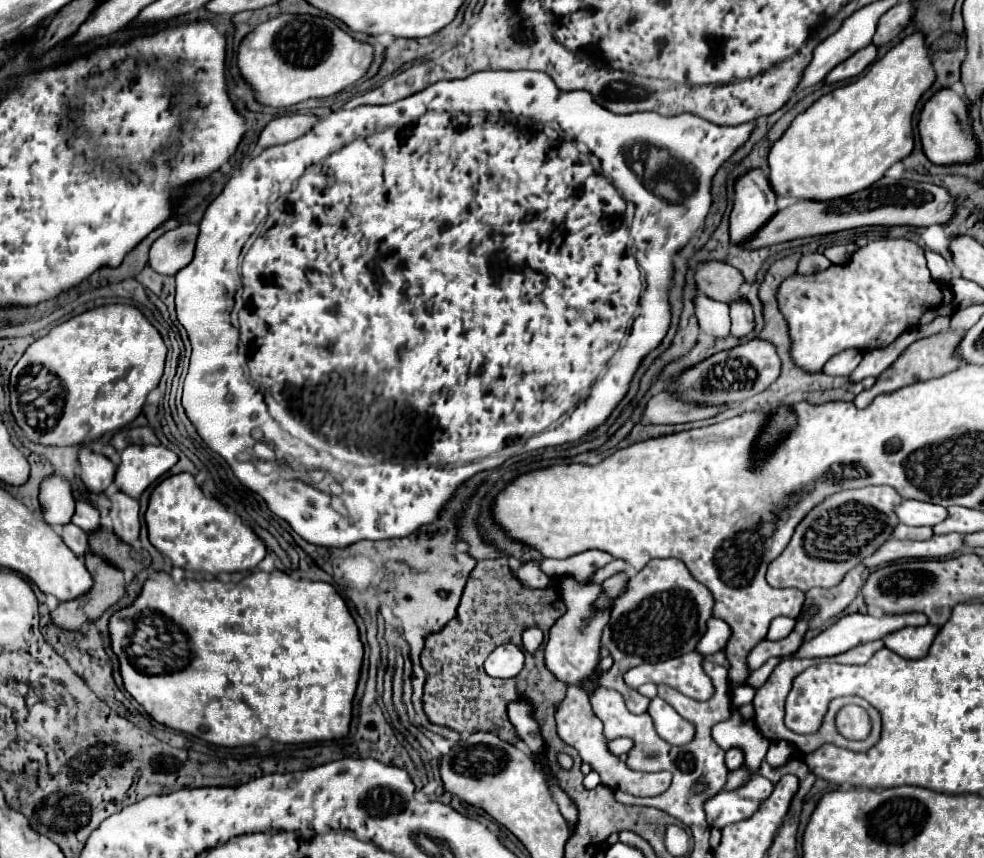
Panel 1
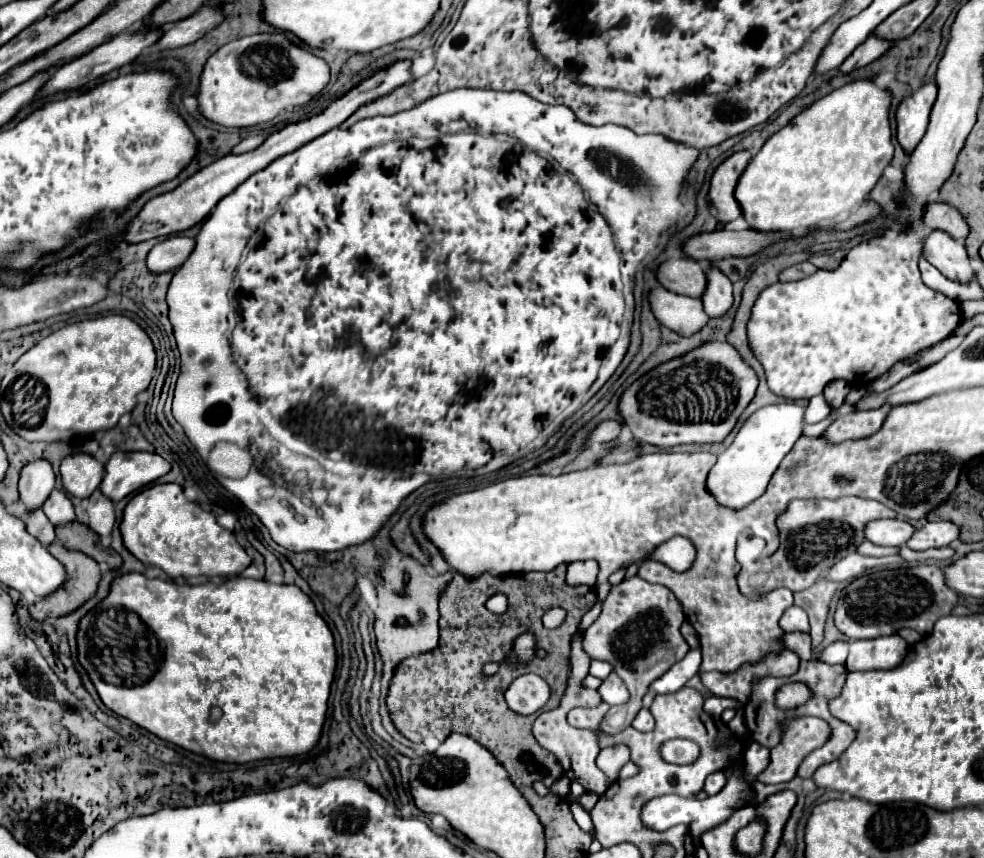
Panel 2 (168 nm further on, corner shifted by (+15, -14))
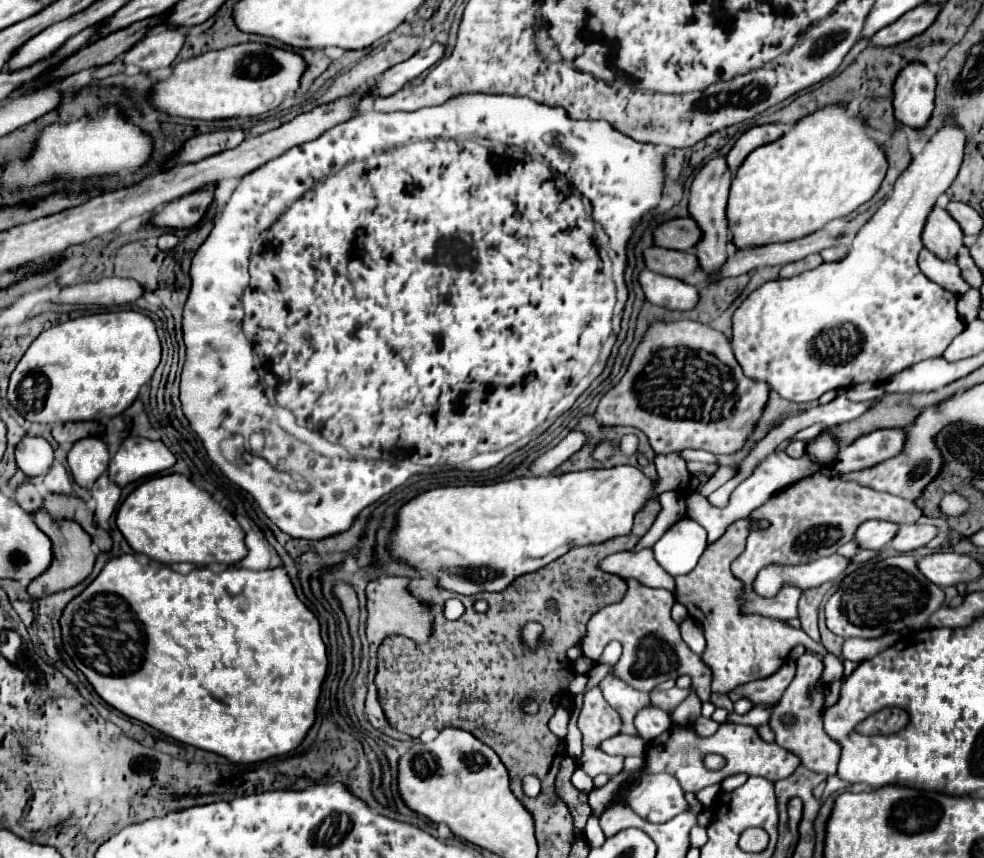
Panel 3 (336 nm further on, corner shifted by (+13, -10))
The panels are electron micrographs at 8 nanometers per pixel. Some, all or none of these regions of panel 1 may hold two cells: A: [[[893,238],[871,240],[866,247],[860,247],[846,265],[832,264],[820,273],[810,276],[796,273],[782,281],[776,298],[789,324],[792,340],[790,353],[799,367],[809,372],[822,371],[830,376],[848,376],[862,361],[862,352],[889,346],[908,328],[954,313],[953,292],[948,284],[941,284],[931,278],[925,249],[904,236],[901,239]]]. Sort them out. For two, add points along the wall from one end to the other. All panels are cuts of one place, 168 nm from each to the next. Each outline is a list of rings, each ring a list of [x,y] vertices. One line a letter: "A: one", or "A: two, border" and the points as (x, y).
A: two, border (862, 351), (855, 347), (840, 350), (823, 365), (822, 370)

